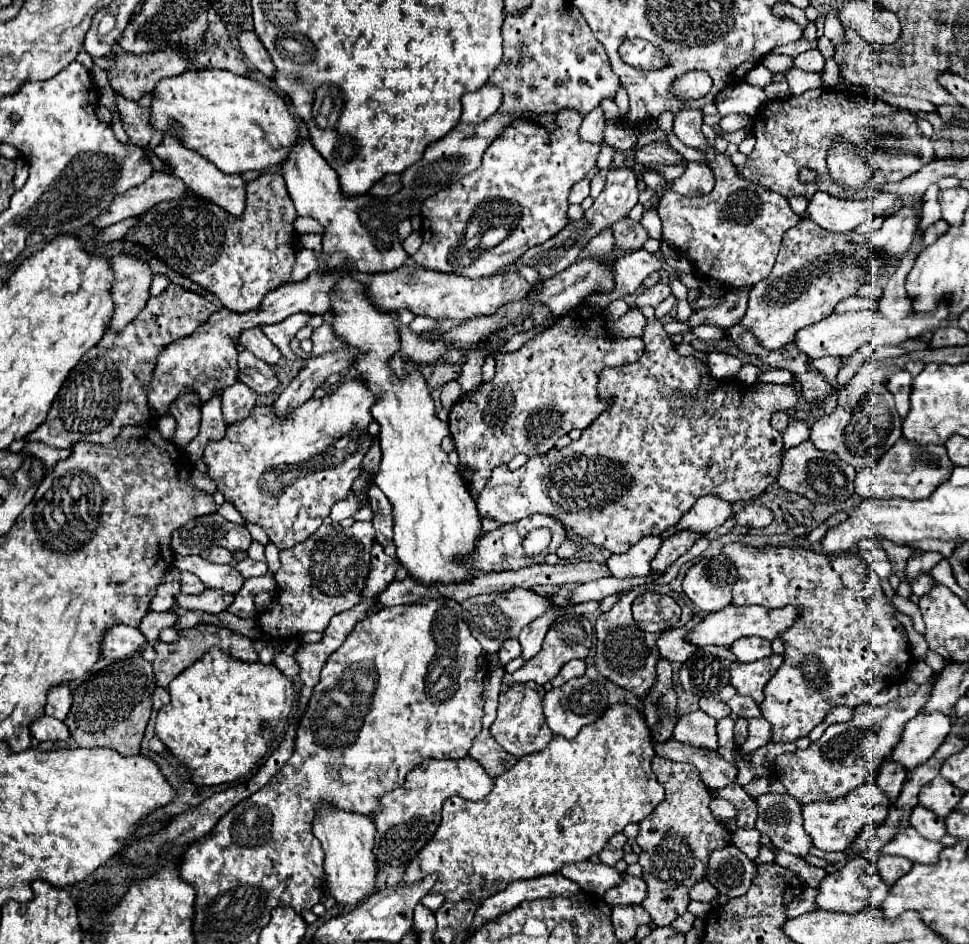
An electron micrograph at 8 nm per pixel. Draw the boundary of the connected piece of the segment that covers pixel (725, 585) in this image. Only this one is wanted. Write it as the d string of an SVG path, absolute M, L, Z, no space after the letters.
M714 555L694 563L684 577L684 593L698 611L714 613L732 601L732 585L738 581L734 563L724 555Z

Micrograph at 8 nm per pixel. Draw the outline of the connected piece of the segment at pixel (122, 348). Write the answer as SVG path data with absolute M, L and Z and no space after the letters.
M170 285L160 295L150 297L142 313L130 325L122 331L108 331L102 341L80 359L56 395L46 421L28 437L56 449L68 449L80 439L110 443L120 433L120 427L148 421L146 387L150 381L150 365L156 363L162 347L192 335L214 311L216 305L210 303L208 297L182 285Z

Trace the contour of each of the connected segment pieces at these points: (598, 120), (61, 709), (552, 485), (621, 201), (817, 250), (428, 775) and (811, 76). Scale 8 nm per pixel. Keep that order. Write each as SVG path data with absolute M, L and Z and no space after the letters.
M594 109L592 113L584 115L582 127L580 127L580 137L590 143L604 143L604 129L606 129L606 119L602 109Z
M60 685L58 689L48 693L48 703L46 703L46 715L48 717L56 717L56 719L64 721L64 717L68 715L68 709L70 709L68 685Z
M644 307L640 309L642 315L646 317L646 327L642 333L642 341L644 341L644 353L636 363L630 365L622 365L622 367L610 367L610 369L602 369L600 377L598 377L598 391L600 397L604 401L608 401L608 409L604 409L584 431L582 437L578 441L572 441L566 449L550 449L544 457L536 457L536 459L528 459L526 465L522 465L516 471L510 471L506 465L498 465L492 471L492 477L488 481L488 485L482 489L480 497L478 497L478 513L484 517L492 517L496 521L502 523L512 523L512 521L520 521L524 517L530 517L534 513L542 513L542 515L550 515L558 521L564 523L566 529L570 529L574 535L586 539L588 543L594 543L598 547L604 547L612 553L624 553L628 551L632 545L636 545L642 537L648 535L660 535L662 531L674 527L680 517L692 507L692 503L702 497L702 495L716 495L728 503L738 503L738 501L750 501L754 497L760 497L772 483L776 483L778 471L780 471L780 461L782 461L782 435L776 433L770 425L770 419L774 413L778 411L792 411L796 409L800 395L796 391L794 385L772 385L772 383L742 383L736 377L732 379L716 379L712 377L708 363L700 361L698 357L682 357L676 353L674 343L670 341L670 335L664 331L662 323L654 317L654 309L652 307Z
M620 167L620 169L612 169L608 171L608 177L606 177L606 189L598 195L598 199L594 199L594 205L584 211L584 217L578 219L578 221L570 221L562 231L558 231L554 237L550 237L546 243L540 243L540 245L534 245L530 247L522 257L520 261L534 267L539 273L539 278L533 285L532 291L538 289L542 285L544 279L564 271L566 267L570 267L578 257L580 257L580 251L588 245L590 239L594 239L602 229L606 229L608 225L628 217L630 209L638 203L638 187L636 187L636 175L632 169L626 169L626 167Z
M806 217L784 233L776 265L766 279L750 289L748 309L740 325L744 325L764 349L780 349L792 341L798 329L828 317L840 299L856 293L860 273L864 273L862 265L870 265L872 273L880 271L880 261L872 261L868 249L864 249L864 237L854 231L832 233L820 229Z
M472 757L462 759L426 759L422 761L408 777L404 789L396 789L392 793L386 793L382 797L384 809L374 813L374 825L376 825L376 847L374 853L378 857L378 863L390 863L390 865L406 865L414 855L430 841L436 827L440 825L440 813L442 803L448 797L462 797L462 799L482 799L486 793L490 793L494 785L494 779L488 777L488 773L482 769L480 763L476 763Z
M796 67L786 73L786 81L788 81L790 91L794 95L800 95L804 91L810 91L810 89L816 89L816 87L822 85L820 73L806 73L806 71L800 71Z

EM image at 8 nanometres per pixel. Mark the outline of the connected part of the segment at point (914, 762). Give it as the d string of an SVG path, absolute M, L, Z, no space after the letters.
M920 713L904 725L890 759L904 769L914 769L928 761L950 733L950 719L940 713Z

